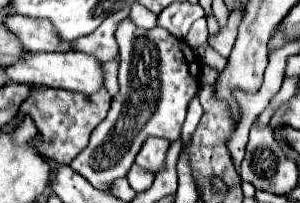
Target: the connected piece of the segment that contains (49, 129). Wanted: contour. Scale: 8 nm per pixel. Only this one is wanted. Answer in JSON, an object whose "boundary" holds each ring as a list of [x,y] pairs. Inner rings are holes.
{"boundary":[[[36,87],[30,99],[26,99],[20,107],[22,115],[30,115],[40,131],[42,137],[42,155],[48,159],[68,165],[84,147],[87,147],[90,133],[94,127],[106,117],[106,111],[110,107],[110,97],[106,89],[100,89],[96,95],[82,95],[82,93],[72,93],[72,91],[62,91],[62,89],[46,89],[46,87]]]}

